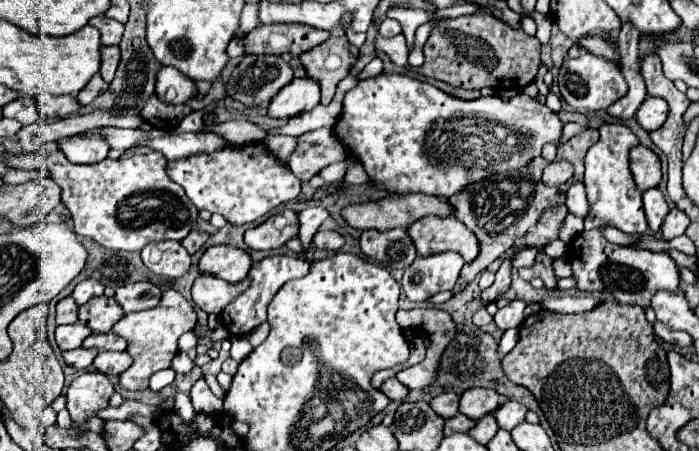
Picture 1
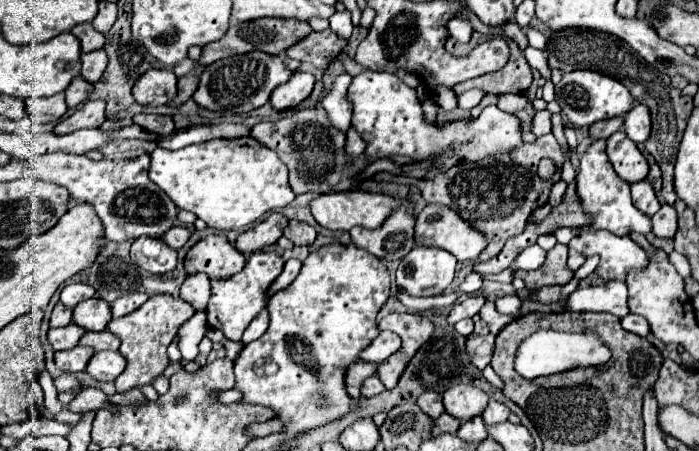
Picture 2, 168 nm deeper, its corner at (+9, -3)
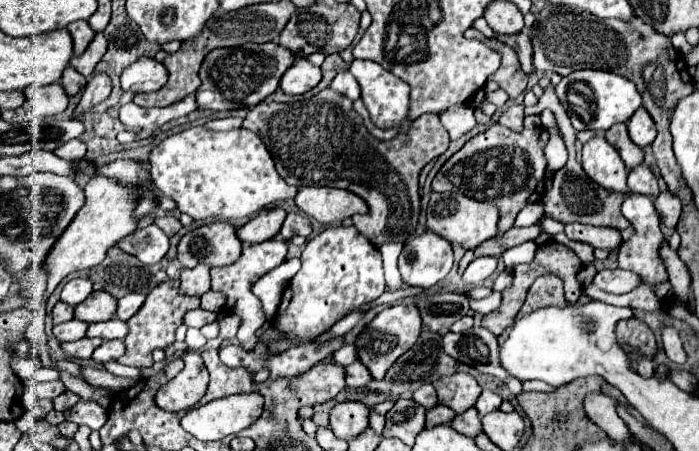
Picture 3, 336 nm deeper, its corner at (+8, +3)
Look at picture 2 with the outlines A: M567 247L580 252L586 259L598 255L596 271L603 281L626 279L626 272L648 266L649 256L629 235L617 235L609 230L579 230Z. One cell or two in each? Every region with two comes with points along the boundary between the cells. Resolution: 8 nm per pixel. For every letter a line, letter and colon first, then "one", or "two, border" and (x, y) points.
A: one

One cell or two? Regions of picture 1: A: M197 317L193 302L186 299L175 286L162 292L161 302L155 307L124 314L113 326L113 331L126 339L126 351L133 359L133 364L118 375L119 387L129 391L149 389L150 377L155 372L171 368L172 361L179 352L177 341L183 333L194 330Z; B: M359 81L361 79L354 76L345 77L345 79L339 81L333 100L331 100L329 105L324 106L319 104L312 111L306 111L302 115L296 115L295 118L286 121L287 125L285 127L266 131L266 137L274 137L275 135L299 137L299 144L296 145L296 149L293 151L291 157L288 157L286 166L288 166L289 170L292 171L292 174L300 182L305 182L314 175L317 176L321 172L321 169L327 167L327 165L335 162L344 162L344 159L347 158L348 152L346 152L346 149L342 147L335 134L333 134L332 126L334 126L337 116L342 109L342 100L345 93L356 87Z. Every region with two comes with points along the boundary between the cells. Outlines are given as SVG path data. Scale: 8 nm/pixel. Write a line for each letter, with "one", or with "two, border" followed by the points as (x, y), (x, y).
A: one
B: two, border (331, 127), (315, 128), (305, 131), (298, 136)

